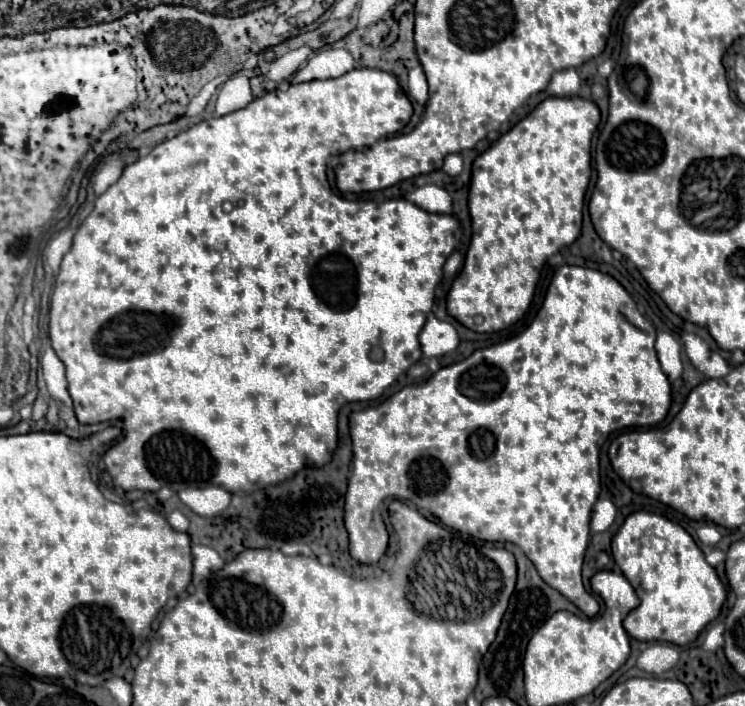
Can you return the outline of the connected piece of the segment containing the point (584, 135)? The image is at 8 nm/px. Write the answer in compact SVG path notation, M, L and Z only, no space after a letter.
M548 97L526 119L504 133L472 165L468 207L472 215L472 245L464 267L448 291L448 313L464 327L478 333L502 331L528 311L538 271L548 257L572 245L582 229L582 205L590 183L590 143L600 123L600 109L580 97Z

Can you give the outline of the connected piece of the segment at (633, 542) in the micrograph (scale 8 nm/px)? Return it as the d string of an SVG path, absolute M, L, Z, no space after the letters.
M636 511L628 515L612 539L612 555L640 597L640 605L624 619L624 629L630 637L638 641L668 641L674 645L688 645L708 623L720 615L726 601L726 587L718 579L716 571L706 563L704 553L688 535L688 531L670 519L648 511Z

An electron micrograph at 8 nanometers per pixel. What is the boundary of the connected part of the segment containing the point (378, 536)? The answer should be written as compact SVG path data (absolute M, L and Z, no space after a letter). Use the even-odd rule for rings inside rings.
M564 265L558 267L554 273L554 279L550 281L546 299L542 309L538 311L532 325L522 331L518 337L508 339L500 345L492 345L486 349L474 351L468 359L442 367L436 371L428 381L420 385L408 385L402 391L394 393L386 401L382 401L376 407L368 407L364 411L350 415L350 435L352 435L352 449L356 449L354 457L354 471L348 481L348 493L346 493L346 507L344 507L344 521L350 535L350 555L358 563L378 563L386 549L388 549L389 536L385 523L380 513L380 503L388 497L398 497L412 501L416 507L434 511L434 515L448 527L472 535L482 541L510 541L516 543L528 559L538 567L538 573L550 587L566 595L584 615L594 617L600 611L598 601L584 589L582 585L582 561L590 539L590 513L600 494L600 450L610 433L621 431L626 428L648 427L658 425L670 407L670 383L664 375L658 357L656 357L656 329L650 321L646 321L640 311L636 309L636 303L626 293L626 289L610 275L604 275L594 269L576 267L576 265ZM626 317L638 317L640 321L632 323Z

